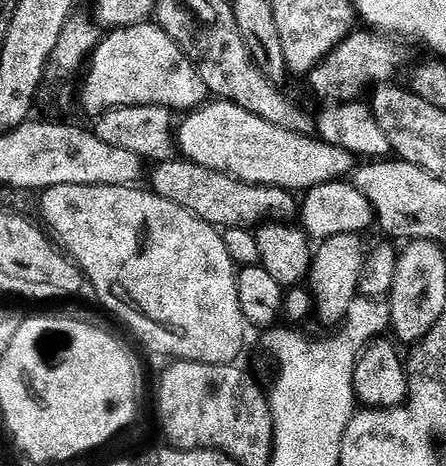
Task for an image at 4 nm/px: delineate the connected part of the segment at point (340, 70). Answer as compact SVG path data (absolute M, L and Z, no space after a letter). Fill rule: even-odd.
M354 30L348 34L327 55L323 62L315 67L312 71L309 71L308 78L310 78L310 86L313 92L322 100L330 100L332 104L347 104L359 99L362 95L362 90L367 86L368 81L371 84L386 84L389 83L391 78L396 72L396 56L394 54L392 45L389 41L380 39L377 35L374 35L368 30Z

